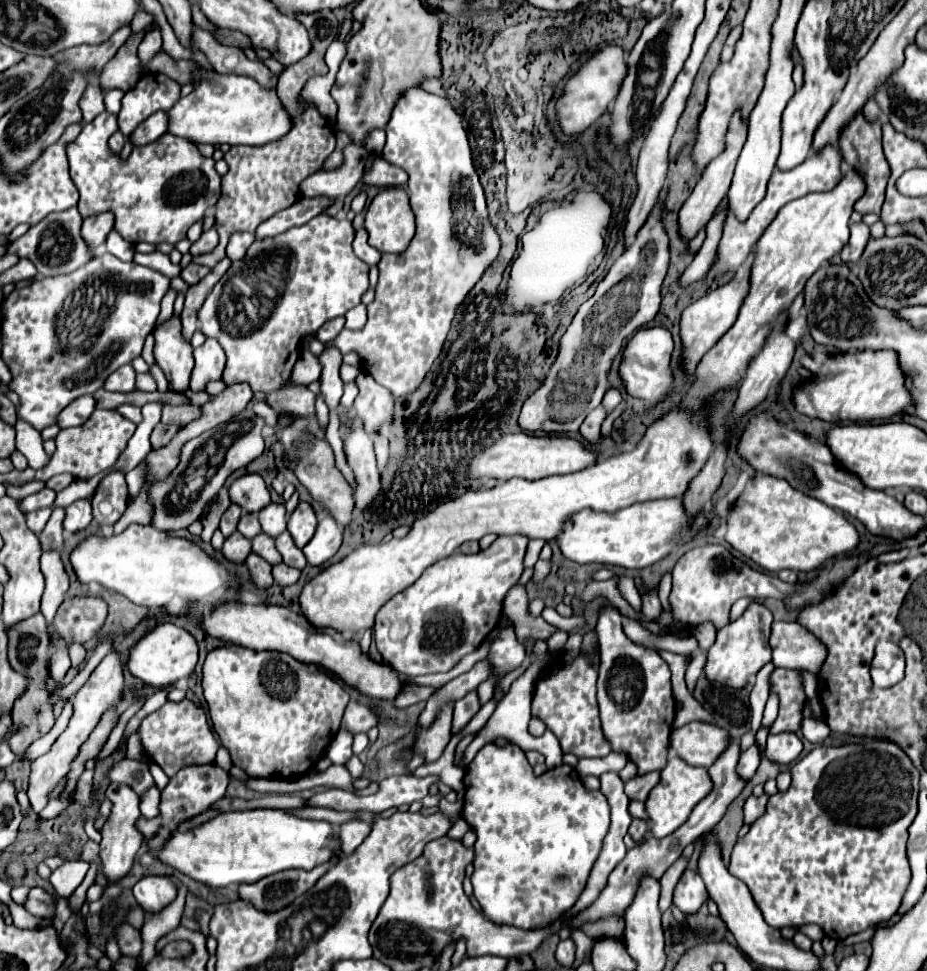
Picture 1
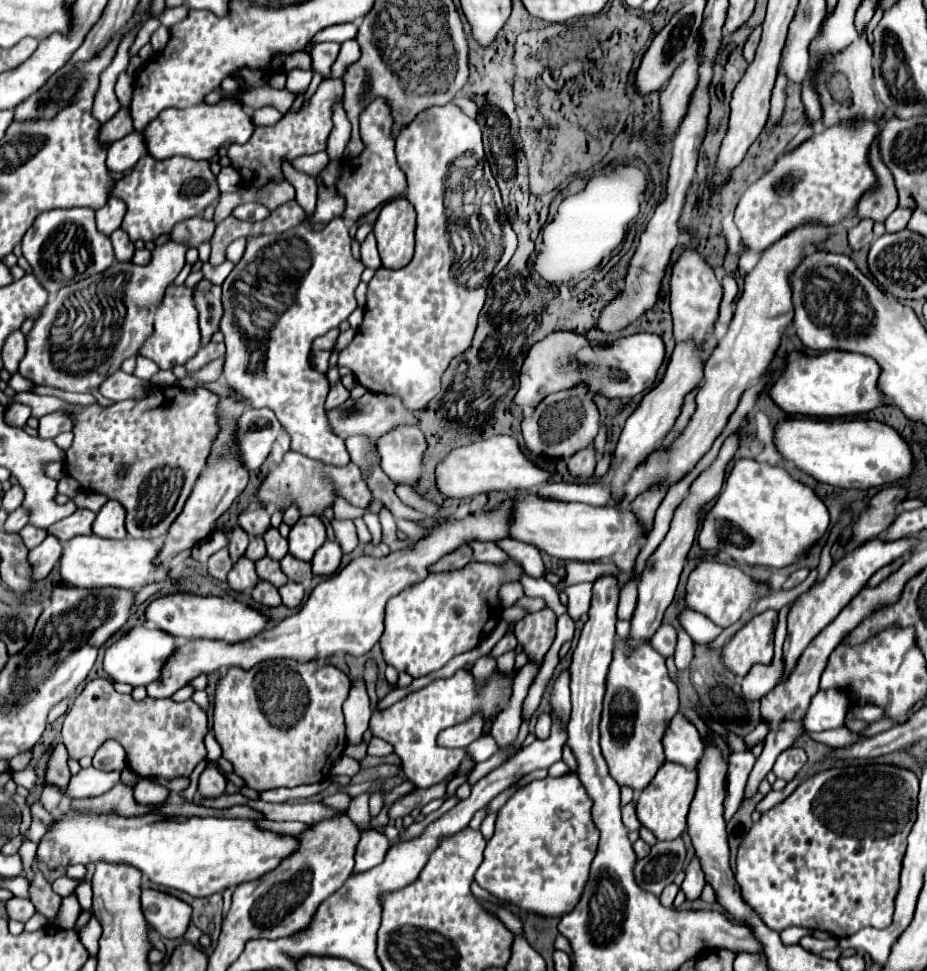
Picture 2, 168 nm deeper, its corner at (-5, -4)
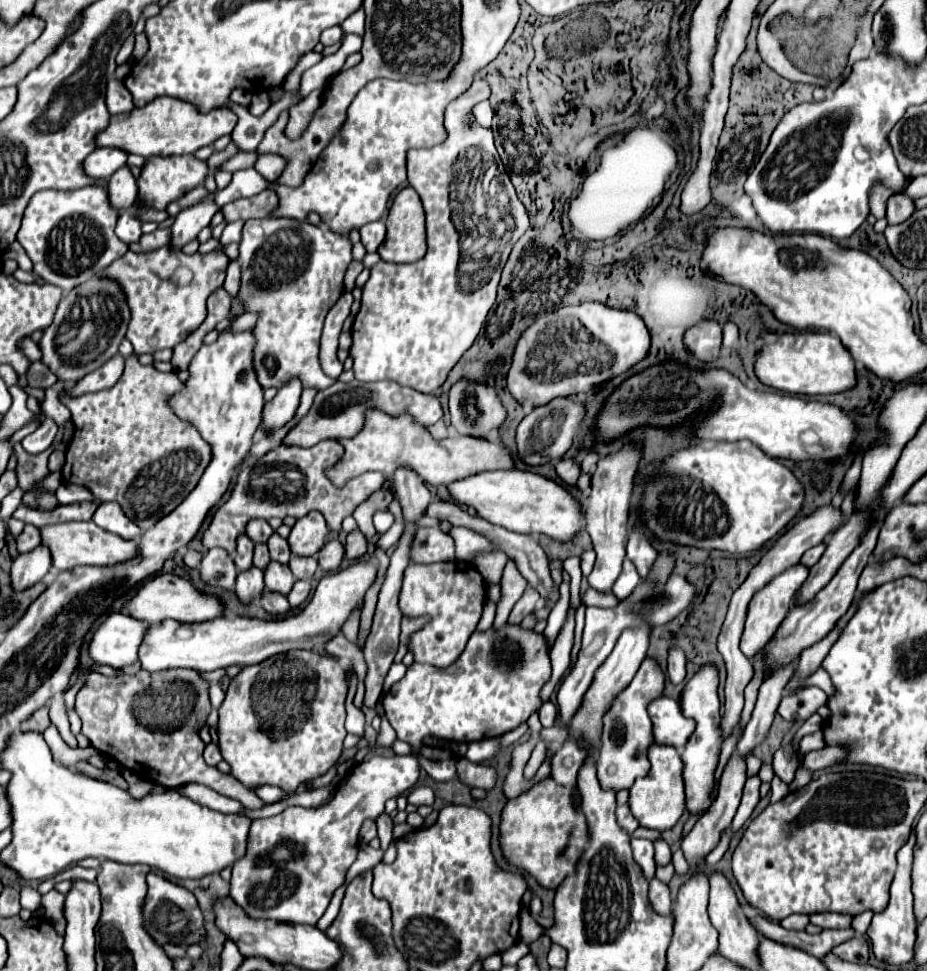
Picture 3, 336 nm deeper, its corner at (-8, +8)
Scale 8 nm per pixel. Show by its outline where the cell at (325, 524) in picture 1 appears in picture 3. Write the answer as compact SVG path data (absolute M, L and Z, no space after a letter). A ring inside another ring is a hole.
M337 540L327 542L327 544L319 550L317 560L319 560L321 570L327 570L327 572L339 570L339 566L341 566L341 562L343 562L343 544L337 542Z

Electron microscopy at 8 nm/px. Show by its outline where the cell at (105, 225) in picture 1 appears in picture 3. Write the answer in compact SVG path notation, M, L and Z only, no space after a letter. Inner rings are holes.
M121 166L107 184L109 190L109 200L113 206L117 206L119 210L131 208L137 200L137 182L131 174L129 166Z

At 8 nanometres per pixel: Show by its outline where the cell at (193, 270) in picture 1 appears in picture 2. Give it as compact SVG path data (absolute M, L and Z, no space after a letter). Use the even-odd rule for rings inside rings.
M202 278L194 286L194 304L198 310L200 320L200 332L202 332L202 344L208 344L210 336L218 330L218 322L222 316L222 286L214 284L206 278Z

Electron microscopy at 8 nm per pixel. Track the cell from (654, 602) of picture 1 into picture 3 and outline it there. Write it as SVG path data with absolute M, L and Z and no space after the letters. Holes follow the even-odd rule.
M679 648L669 650L669 680L671 684L681 684L685 680L685 656Z

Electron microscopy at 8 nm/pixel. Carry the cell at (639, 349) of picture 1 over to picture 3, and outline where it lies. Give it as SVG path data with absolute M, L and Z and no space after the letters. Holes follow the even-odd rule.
M585 302L581 306L563 306L543 318L537 318L525 334L515 342L511 368L507 374L507 388L515 400L531 400L535 406L545 406L555 398L585 396L593 386L625 374L631 366L649 354L649 332L637 314L615 310L599 302Z

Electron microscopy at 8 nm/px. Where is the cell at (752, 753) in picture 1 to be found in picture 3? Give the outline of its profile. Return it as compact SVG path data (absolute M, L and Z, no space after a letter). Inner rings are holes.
M733 754L731 760L727 762L725 770L723 770L723 776L721 776L721 784L719 784L719 796L717 800L709 806L709 810L697 820L697 824L693 826L693 830L683 838L683 854L689 862L689 866L697 866L699 860L703 860L719 842L719 836L725 828L729 828L729 822L733 820L735 812L737 812L737 806L739 806L739 800L741 800L741 790L743 790L743 784L745 784L747 776L745 776L745 762L739 754Z

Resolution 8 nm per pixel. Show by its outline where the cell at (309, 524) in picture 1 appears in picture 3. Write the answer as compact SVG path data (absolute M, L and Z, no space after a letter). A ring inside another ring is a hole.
M309 512L305 518L299 518L287 538L291 554L295 556L313 556L325 544L329 534L327 522L319 512Z

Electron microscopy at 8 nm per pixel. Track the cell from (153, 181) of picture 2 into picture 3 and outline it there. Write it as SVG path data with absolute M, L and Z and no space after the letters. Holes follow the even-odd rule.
M185 154L185 158L155 158L153 162L147 162L141 170L141 176L137 180L139 198L143 200L145 206L165 210L169 202L181 198L181 194L203 184L205 176L207 176L207 164L203 160L197 160L193 154Z

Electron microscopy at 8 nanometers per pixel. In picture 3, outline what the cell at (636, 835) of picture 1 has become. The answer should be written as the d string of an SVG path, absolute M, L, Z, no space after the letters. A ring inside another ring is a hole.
M631 838L631 850L633 850L633 860L639 864L643 870L643 876L651 880L655 876L655 860L653 860L653 842L641 840L641 838Z

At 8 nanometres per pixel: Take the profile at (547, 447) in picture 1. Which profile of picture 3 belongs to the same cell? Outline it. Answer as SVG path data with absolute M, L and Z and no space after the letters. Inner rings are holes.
M371 408L365 412L365 424L353 438L339 438L337 442L345 448L345 454L335 466L325 470L325 476L333 482L333 486L345 486L351 478L371 470L393 476L393 472L401 466L411 468L423 482L433 486L447 486L457 478L467 478L485 470L513 468L513 458L503 442L489 442L459 434L445 440L435 440L429 430L419 424L411 414L391 416L379 408Z

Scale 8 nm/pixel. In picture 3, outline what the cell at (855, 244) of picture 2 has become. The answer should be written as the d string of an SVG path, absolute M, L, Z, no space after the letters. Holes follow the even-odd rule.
M877 182L873 186L873 190L869 192L869 208L871 208L871 214L875 218L883 218L885 216L885 208L887 208L887 200L893 196L893 194L899 194L901 190L893 190L893 188L887 188L883 186L881 182Z

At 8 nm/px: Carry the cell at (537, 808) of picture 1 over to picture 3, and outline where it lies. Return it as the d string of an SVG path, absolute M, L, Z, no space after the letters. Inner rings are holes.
M549 778L533 786L527 794L507 802L501 820L501 848L505 858L535 876L535 880L545 888L555 888L573 874L583 848L587 844L587 826L581 810L573 806L573 790L561 790L553 786ZM565 840L567 846L563 854L557 852L557 842Z

